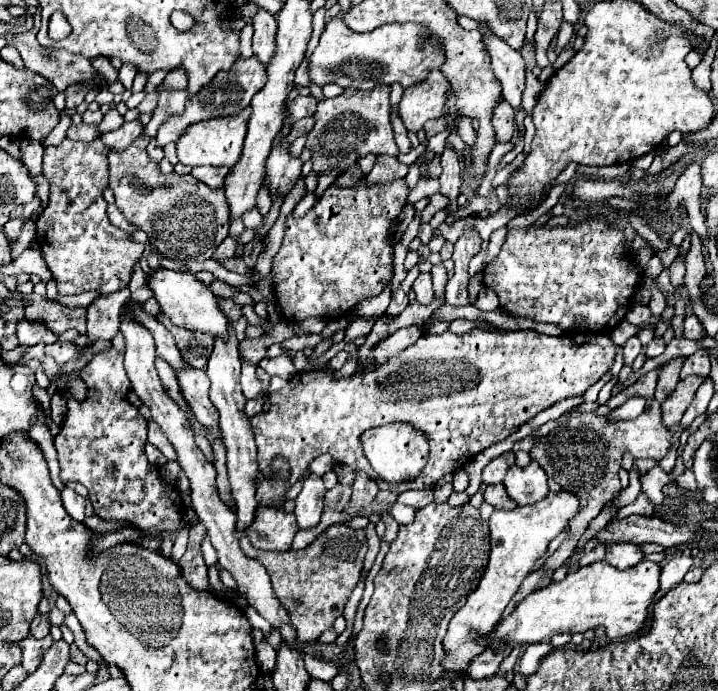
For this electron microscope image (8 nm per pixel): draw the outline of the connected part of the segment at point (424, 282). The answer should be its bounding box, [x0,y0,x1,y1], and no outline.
[412,273,434,307]

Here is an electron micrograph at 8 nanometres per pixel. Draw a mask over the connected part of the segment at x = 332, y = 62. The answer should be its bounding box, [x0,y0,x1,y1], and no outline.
[310,19,446,89]

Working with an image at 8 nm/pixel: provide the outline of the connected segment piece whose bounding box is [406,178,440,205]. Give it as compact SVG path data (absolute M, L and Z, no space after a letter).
M421 178L416 186L411 190L408 195L407 204L415 204L422 198L429 198L435 193L439 192L440 184L438 179L430 178L428 181Z

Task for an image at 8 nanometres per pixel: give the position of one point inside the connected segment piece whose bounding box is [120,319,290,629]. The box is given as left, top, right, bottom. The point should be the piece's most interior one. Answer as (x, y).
(253, 582)

